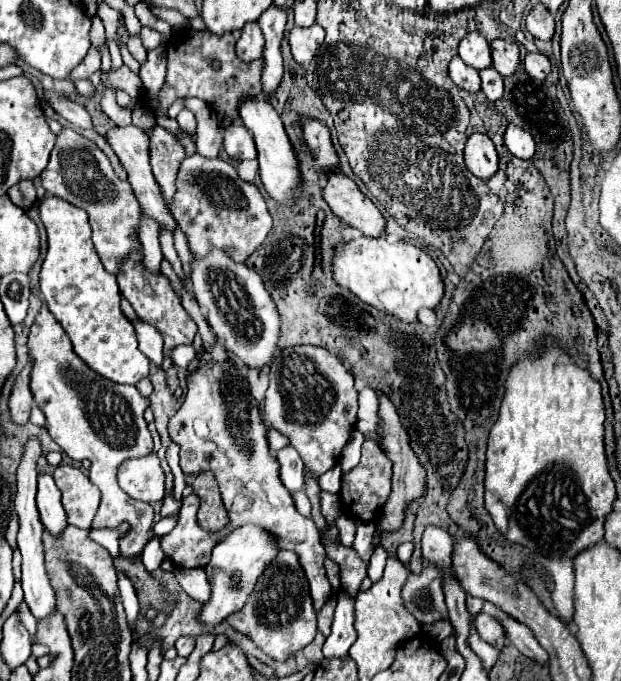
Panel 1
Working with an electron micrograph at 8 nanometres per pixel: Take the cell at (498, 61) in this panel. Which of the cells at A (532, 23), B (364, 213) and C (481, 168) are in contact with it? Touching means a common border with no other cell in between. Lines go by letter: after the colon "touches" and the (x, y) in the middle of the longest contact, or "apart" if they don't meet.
A: apart
B: apart
C: apart

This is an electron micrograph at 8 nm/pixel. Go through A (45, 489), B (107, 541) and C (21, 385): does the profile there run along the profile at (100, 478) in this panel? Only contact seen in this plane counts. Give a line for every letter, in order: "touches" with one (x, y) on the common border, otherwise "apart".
A: apart
B: touches (115, 527)
C: touches (29, 385)

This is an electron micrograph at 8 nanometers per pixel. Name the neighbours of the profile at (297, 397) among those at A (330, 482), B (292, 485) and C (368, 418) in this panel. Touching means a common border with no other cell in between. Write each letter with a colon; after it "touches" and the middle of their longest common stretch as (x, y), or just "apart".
A: touches (328, 470)
B: touches (299, 455)
C: touches (356, 410)

